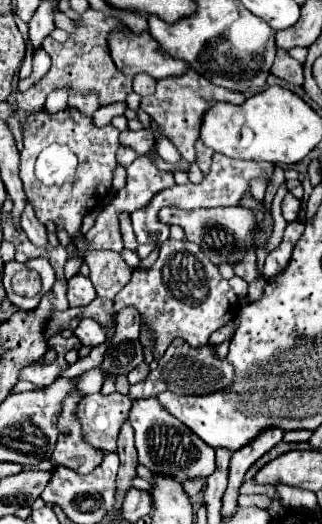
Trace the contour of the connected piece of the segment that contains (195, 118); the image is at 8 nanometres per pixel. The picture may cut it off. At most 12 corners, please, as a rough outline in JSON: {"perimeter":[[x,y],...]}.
{"perimeter":[[189,70],[157,82],[141,110],[169,138],[181,162],[149,152],[159,170],[185,170],[207,110],[245,96],[209,84]]}

